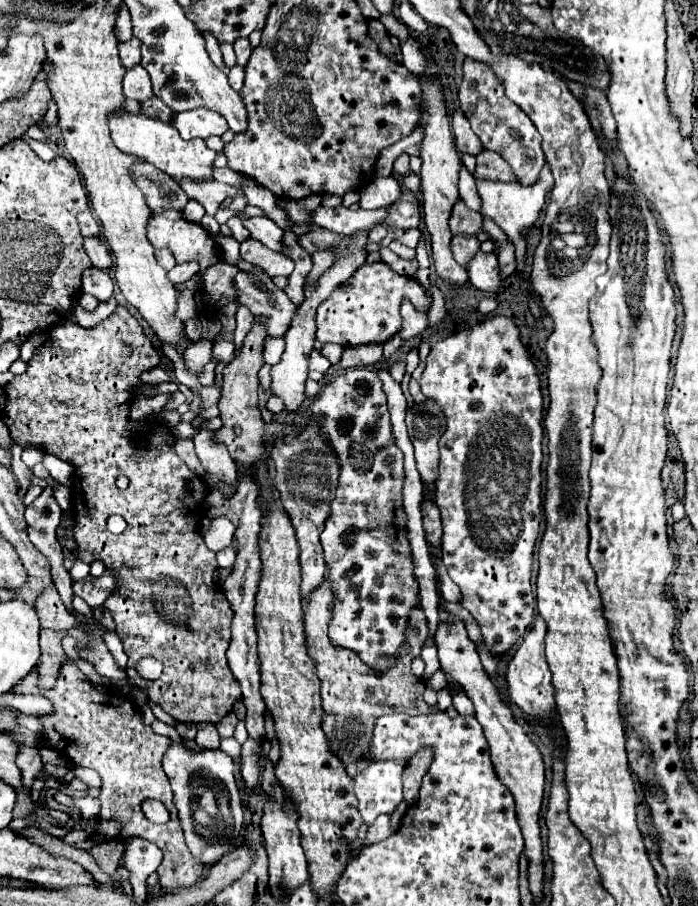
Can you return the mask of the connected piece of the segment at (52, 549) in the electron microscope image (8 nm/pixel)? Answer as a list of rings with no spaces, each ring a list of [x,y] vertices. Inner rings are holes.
[[[47,486],[39,498],[35,498],[35,502],[31,502],[25,508],[25,522],[27,522],[27,534],[29,540],[33,542],[33,546],[49,560],[51,564],[51,576],[55,582],[55,588],[63,600],[63,604],[73,610],[71,606],[71,576],[63,566],[63,550],[61,544],[57,540],[57,526],[61,524],[61,514],[63,510],[59,508],[55,496],[53,496],[53,488]]]

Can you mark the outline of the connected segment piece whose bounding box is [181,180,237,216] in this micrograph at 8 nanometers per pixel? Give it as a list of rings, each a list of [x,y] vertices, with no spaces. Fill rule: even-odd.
[[[183,180],[181,182],[181,188],[187,192],[189,198],[201,202],[209,216],[215,216],[215,212],[219,210],[219,206],[221,206],[221,202],[225,198],[235,198],[237,196],[237,188],[227,186],[227,184],[221,184],[217,180],[213,180],[213,182]]]

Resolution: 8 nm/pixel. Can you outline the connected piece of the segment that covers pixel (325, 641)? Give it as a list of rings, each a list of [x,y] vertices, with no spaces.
[[[323,580],[317,586],[317,590],[309,594],[305,602],[305,632],[307,632],[309,654],[317,662],[323,710],[327,714],[337,714],[337,722],[335,722],[337,738],[331,740],[331,750],[335,750],[335,754],[345,762],[345,768],[355,770],[355,762],[361,758],[359,752],[363,752],[369,744],[375,718],[393,712],[403,712],[409,716],[429,714],[433,710],[437,712],[437,706],[431,708],[423,700],[425,682],[411,672],[411,660],[419,656],[419,650],[429,630],[427,630],[425,612],[421,606],[417,606],[411,612],[411,622],[407,622],[407,642],[399,646],[399,658],[395,658],[395,666],[391,666],[387,674],[375,674],[355,652],[343,650],[339,646],[331,646],[331,640],[327,638],[327,622],[331,620],[331,602],[333,602],[331,584]]]

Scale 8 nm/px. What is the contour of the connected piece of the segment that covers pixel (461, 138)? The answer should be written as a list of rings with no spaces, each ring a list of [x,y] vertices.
[[[455,110],[451,121],[452,132],[455,134],[455,144],[459,151],[472,156],[477,156],[483,150],[482,144],[473,132],[467,117],[462,110]]]

